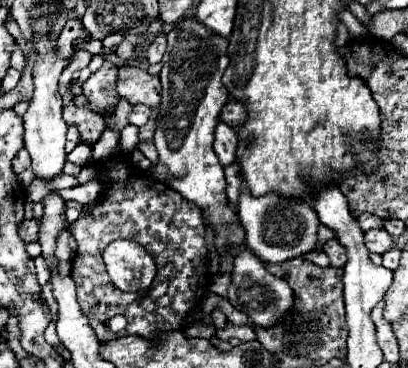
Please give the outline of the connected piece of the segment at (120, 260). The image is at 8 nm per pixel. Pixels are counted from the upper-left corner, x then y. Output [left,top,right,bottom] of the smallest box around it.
[104,239,156,291]

